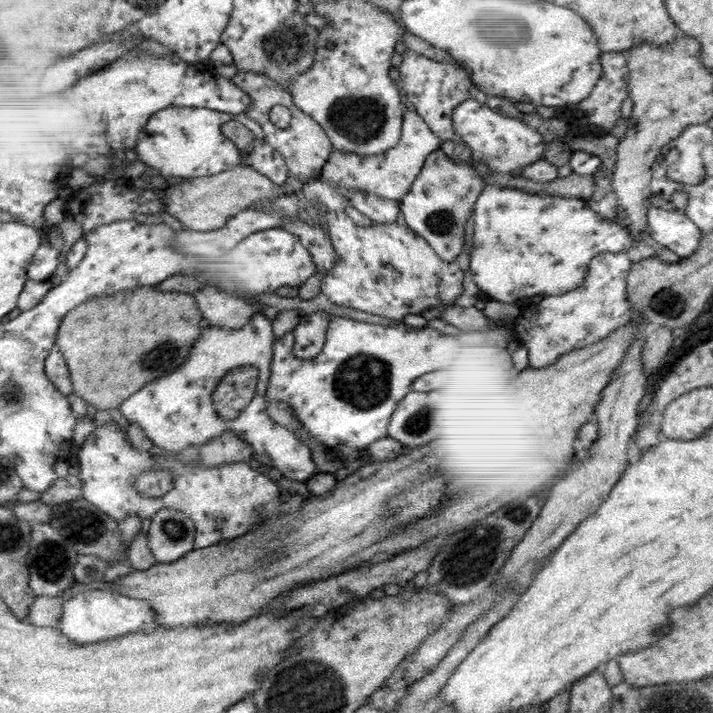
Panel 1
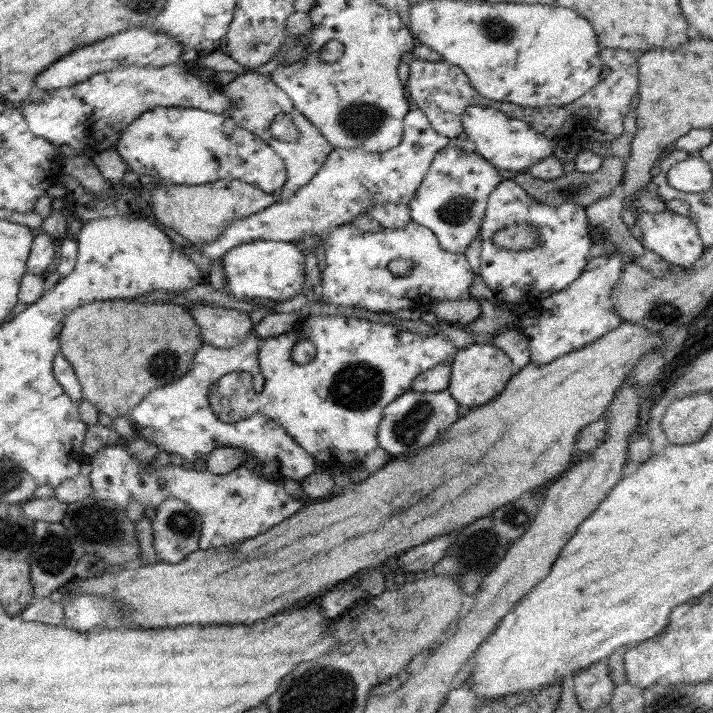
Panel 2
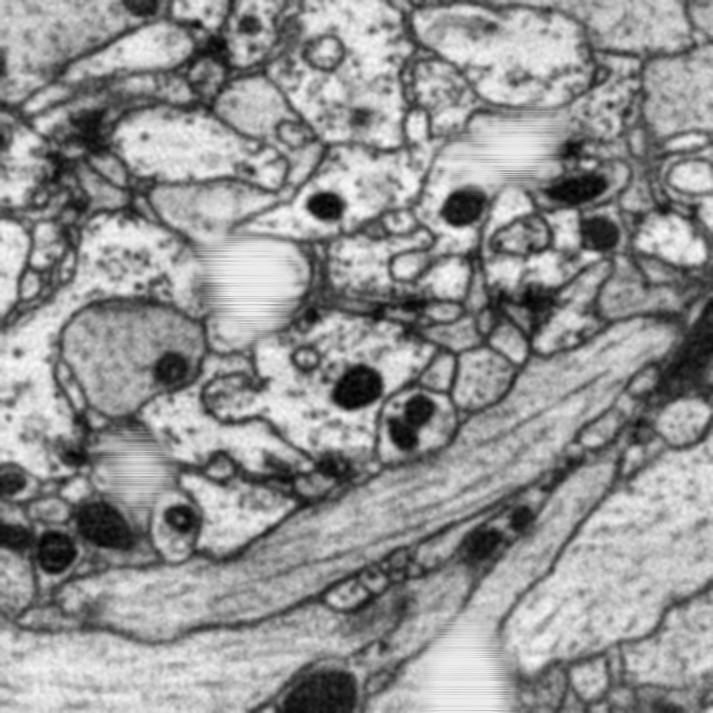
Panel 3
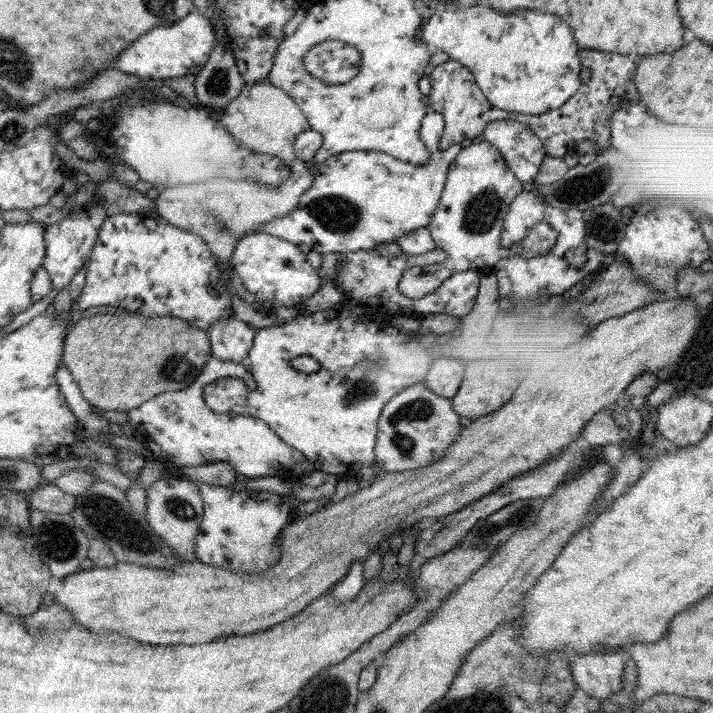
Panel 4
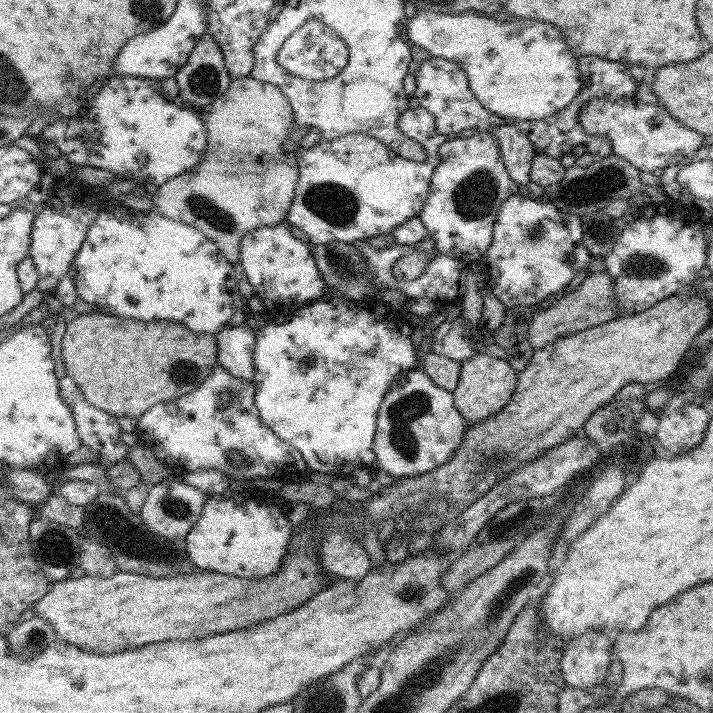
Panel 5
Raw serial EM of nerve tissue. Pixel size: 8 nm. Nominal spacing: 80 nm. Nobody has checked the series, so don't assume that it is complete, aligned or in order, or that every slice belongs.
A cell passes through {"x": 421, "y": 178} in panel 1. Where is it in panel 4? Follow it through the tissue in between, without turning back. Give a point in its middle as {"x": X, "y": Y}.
{"x": 480, "y": 190}

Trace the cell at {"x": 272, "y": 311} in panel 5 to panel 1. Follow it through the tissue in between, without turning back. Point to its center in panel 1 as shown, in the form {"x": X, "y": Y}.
{"x": 264, "y": 262}

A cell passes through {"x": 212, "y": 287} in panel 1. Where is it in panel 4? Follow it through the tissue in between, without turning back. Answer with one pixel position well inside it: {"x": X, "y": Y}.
{"x": 231, "y": 340}

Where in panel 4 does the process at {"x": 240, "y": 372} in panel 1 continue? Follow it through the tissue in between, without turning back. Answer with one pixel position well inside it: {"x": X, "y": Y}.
{"x": 331, "y": 417}

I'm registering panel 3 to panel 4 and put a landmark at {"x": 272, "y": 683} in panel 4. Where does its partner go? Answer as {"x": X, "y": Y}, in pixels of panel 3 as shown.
{"x": 264, "y": 678}

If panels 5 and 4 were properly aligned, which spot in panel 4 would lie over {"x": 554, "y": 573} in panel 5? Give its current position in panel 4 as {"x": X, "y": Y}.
{"x": 558, "y": 571}

